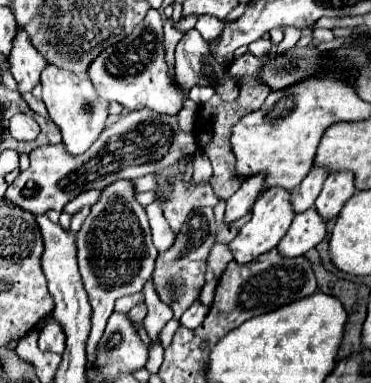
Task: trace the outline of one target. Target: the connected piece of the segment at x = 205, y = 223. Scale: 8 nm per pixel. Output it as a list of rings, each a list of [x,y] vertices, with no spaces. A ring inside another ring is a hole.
[[[199,208],[187,216],[181,234],[175,238],[175,244],[171,250],[163,252],[157,256],[155,262],[155,288],[159,298],[165,304],[171,304],[173,318],[179,320],[181,314],[197,300],[199,290],[205,284],[205,268],[207,268],[207,256],[211,246],[215,244],[215,218],[213,218],[213,208]]]

